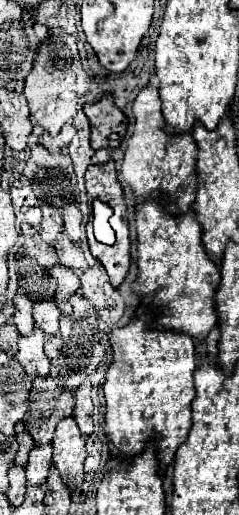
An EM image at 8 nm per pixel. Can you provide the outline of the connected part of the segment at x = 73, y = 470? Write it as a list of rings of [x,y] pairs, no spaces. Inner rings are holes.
[[[73,417],[61,419],[53,437],[53,463],[59,469],[63,483],[77,489],[83,483],[83,461],[87,457],[85,441]]]

